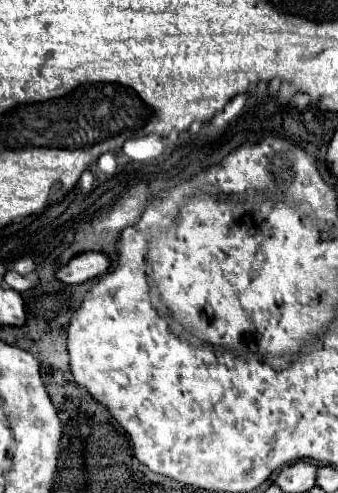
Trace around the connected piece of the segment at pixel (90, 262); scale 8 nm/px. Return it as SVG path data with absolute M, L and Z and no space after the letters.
M89 251L89 253L81 253L77 257L73 257L63 269L57 271L57 279L69 285L77 285L77 283L85 283L89 279L95 279L99 275L103 275L111 265L111 259L101 253L101 251Z

